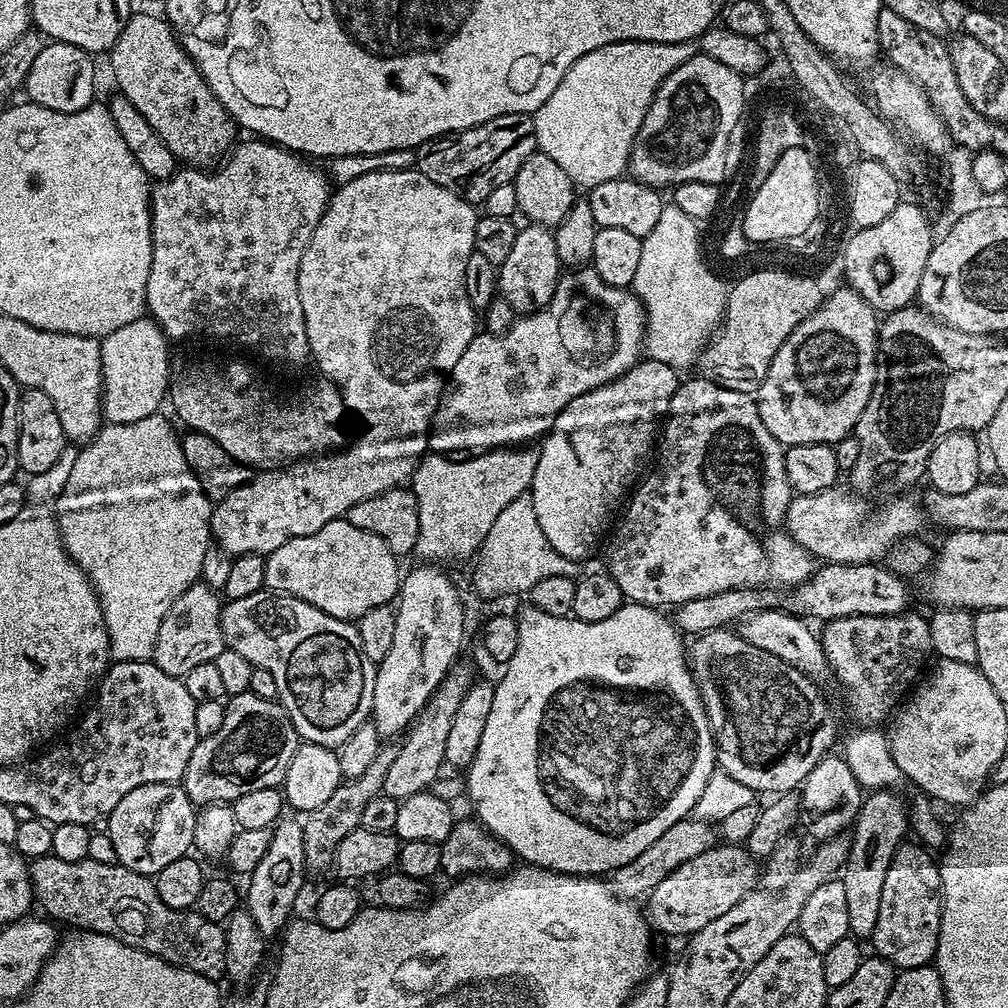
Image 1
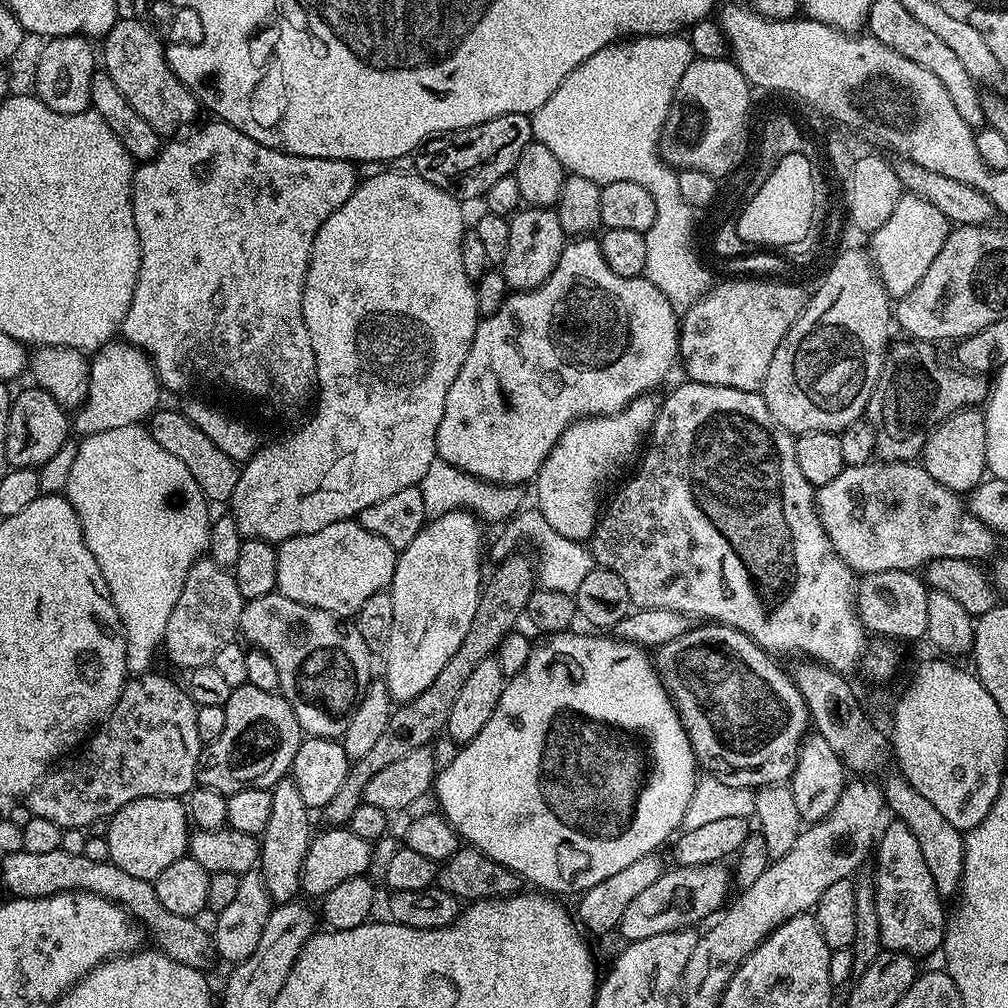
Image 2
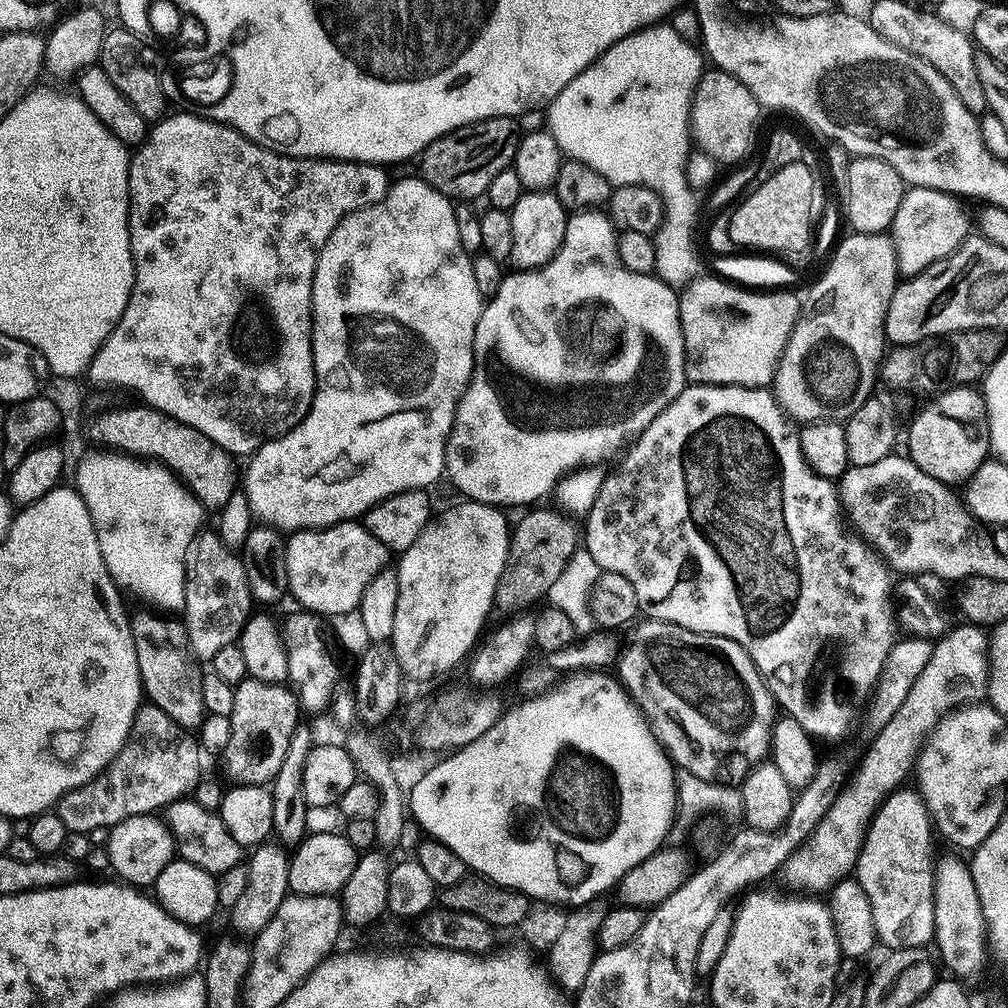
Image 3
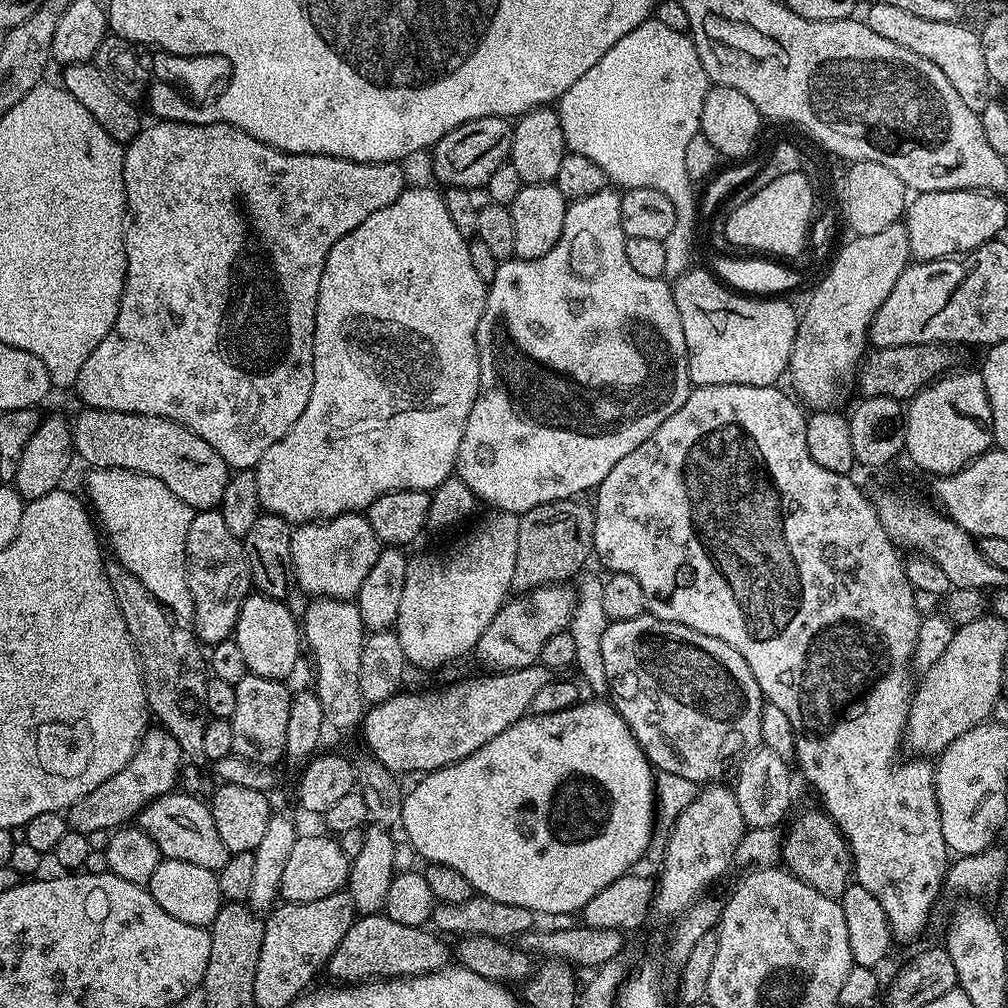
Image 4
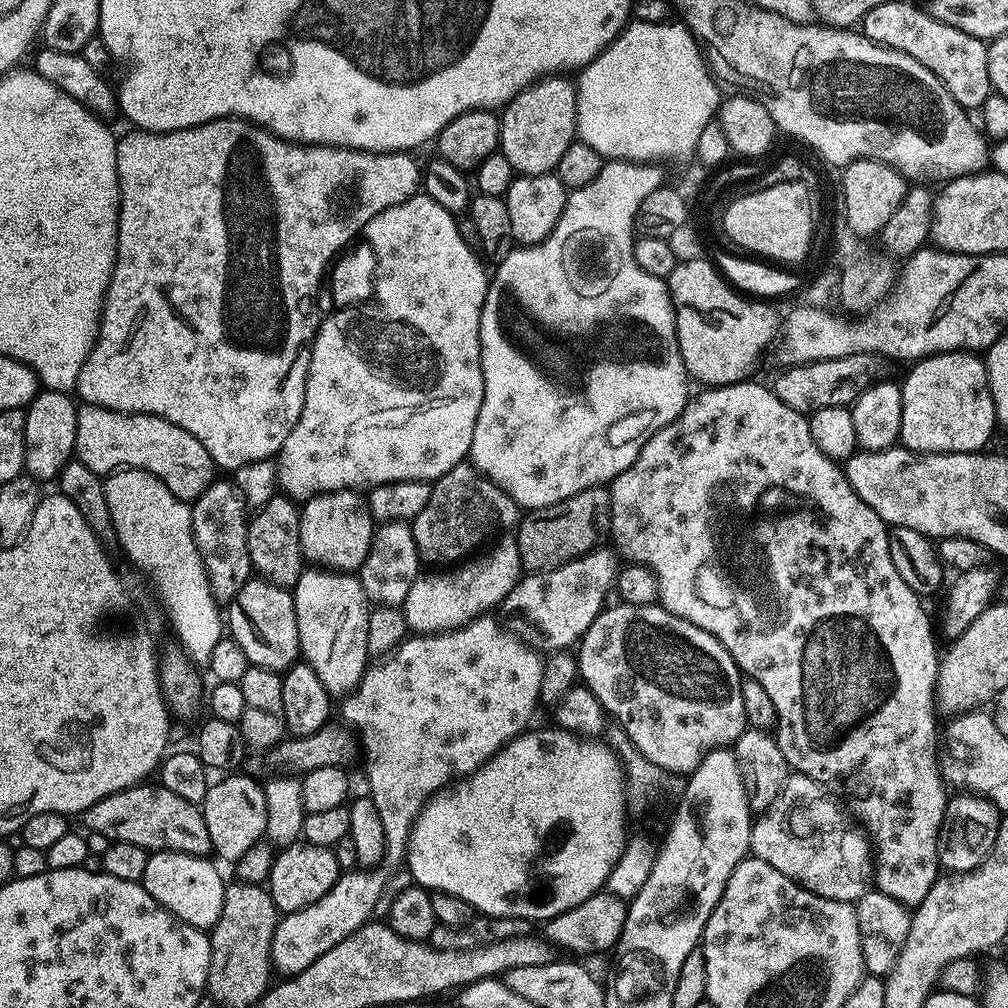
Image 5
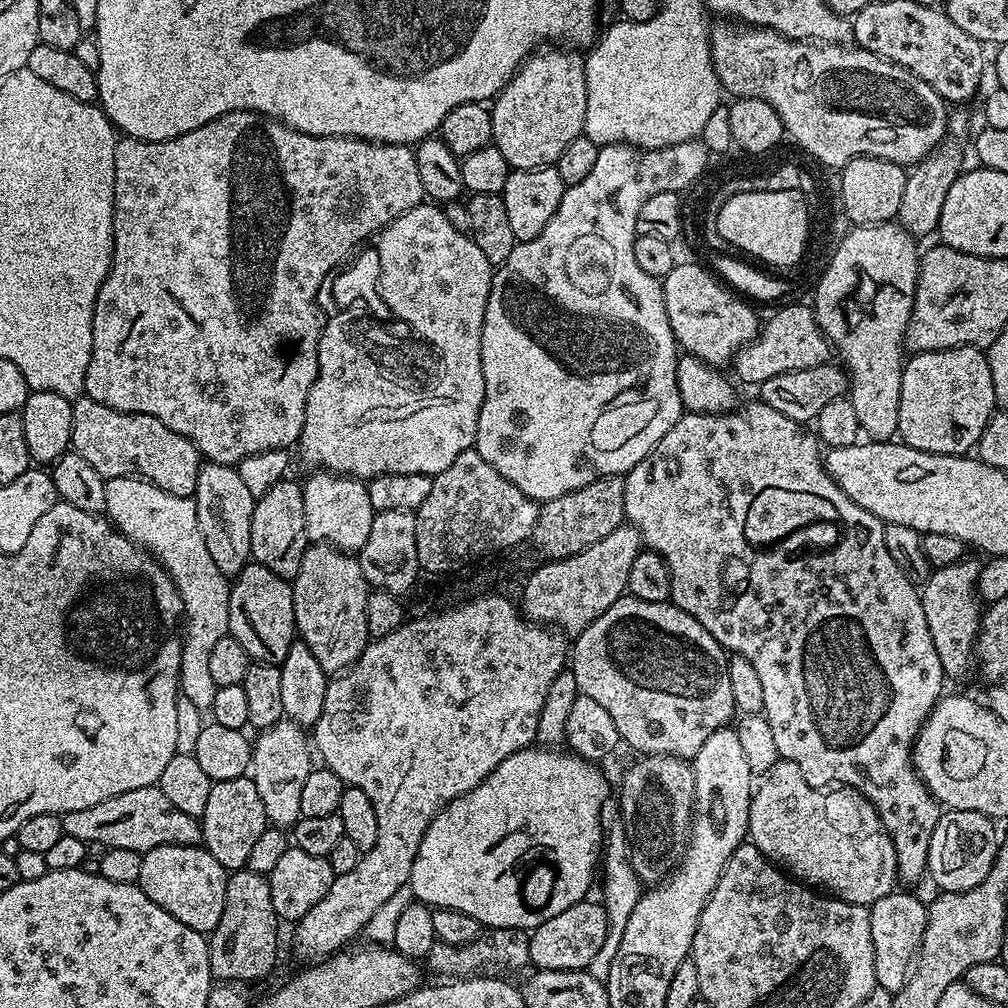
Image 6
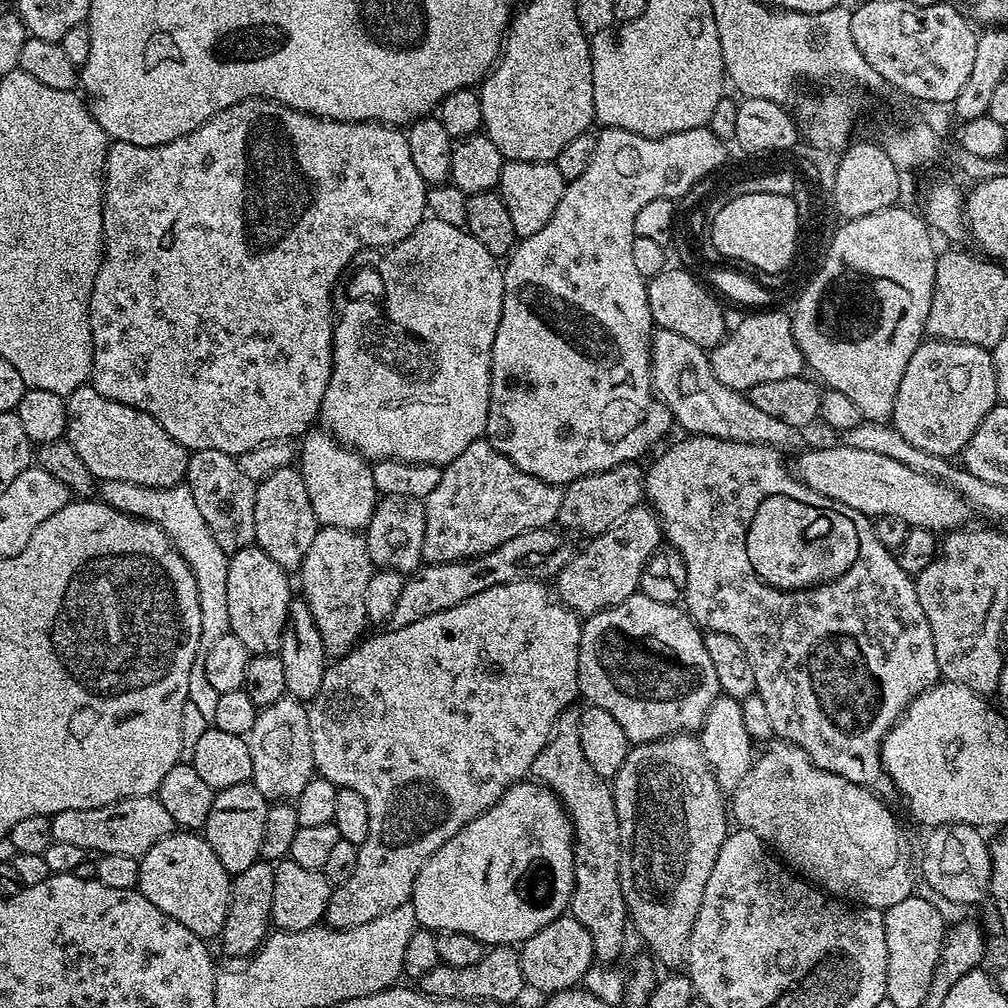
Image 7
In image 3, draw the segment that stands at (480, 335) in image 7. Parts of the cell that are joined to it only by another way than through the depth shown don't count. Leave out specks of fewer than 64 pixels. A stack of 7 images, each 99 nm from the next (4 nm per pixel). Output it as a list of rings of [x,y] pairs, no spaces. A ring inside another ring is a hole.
[[[419,175],[406,176],[397,179],[395,183],[389,187],[388,192],[378,202],[374,202],[365,208],[359,208],[351,212],[349,216],[344,216],[342,222],[338,222],[338,226],[334,226],[334,230],[330,234],[330,238],[326,238],[326,242],[322,246],[322,250],[316,254],[316,269],[314,270],[314,278],[312,279],[312,353],[314,354],[314,366],[316,367],[316,393],[312,399],[310,410],[306,414],[306,418],[302,418],[302,422],[298,422],[298,426],[294,426],[286,434],[282,434],[276,440],[266,440],[260,445],[257,452],[252,453],[247,461],[248,469],[242,472],[242,491],[248,500],[248,506],[252,511],[253,517],[265,528],[275,528],[281,534],[291,534],[294,532],[306,532],[317,528],[329,528],[335,524],[341,524],[344,520],[353,522],[359,521],[365,512],[369,512],[380,500],[390,498],[399,492],[413,492],[416,488],[425,490],[431,489],[431,484],[435,482],[439,476],[445,475],[444,471],[444,447],[448,441],[448,434],[452,429],[456,406],[460,401],[460,395],[468,389],[468,383],[472,377],[472,367],[474,366],[474,334],[478,326],[478,318],[480,317],[480,309],[482,307],[482,297],[478,292],[477,283],[474,282],[474,270],[472,269],[473,257],[466,251],[462,250],[462,242],[458,242],[458,222],[456,221],[456,209],[453,201],[442,195],[438,190],[434,190],[434,186],[430,186]],[[332,344],[336,344],[336,352],[340,352],[340,348],[344,348],[344,352],[352,352],[352,348],[356,348],[356,352],[360,352],[360,356],[364,356],[364,360],[368,360],[368,356],[384,356],[384,364],[332,364]]]

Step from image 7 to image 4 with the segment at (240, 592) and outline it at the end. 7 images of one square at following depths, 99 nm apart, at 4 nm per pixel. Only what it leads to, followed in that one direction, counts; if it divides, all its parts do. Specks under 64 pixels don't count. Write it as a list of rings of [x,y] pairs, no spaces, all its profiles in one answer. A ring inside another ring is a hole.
[[[250,594],[242,602],[234,639],[246,657],[246,666],[251,675],[284,682],[295,670],[300,660],[300,648],[302,652],[302,628],[297,613],[295,616],[286,605],[284,600],[263,594]]]

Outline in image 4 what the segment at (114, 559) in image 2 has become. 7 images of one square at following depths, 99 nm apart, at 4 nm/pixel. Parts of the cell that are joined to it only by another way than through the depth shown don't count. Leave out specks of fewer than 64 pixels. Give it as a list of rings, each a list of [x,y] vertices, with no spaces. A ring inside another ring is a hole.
[[[92,468],[88,476],[88,496],[91,507],[96,507],[99,527],[112,543],[115,559],[146,590],[156,595],[173,616],[181,621],[193,619],[192,595],[188,585],[186,534],[194,509],[158,478],[125,468]],[[100,515],[100,520],[99,516]],[[104,527],[104,528],[103,528]]]

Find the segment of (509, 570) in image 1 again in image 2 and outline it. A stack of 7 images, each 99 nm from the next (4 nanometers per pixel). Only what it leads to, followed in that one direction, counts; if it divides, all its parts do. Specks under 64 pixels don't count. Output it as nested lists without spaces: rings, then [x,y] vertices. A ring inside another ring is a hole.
[[[530,508],[523,509],[511,520],[507,521],[503,528],[500,538],[495,540],[493,546],[491,543],[491,556],[493,554],[494,559],[501,560],[511,555],[515,551],[514,546],[522,540],[530,542],[538,547],[538,554],[536,553],[536,562],[539,568],[538,582],[543,588],[575,595],[583,579],[596,566],[591,549],[581,541],[563,538],[562,534],[558,534],[550,526],[538,508],[532,508],[532,510]]]

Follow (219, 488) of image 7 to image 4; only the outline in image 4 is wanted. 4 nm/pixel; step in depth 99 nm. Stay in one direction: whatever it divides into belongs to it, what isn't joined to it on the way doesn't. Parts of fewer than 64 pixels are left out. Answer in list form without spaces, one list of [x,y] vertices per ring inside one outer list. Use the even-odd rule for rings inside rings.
[[[219,510],[197,511],[186,534],[186,558],[195,635],[208,646],[229,639],[236,631],[242,602],[254,588],[241,537],[230,534]]]

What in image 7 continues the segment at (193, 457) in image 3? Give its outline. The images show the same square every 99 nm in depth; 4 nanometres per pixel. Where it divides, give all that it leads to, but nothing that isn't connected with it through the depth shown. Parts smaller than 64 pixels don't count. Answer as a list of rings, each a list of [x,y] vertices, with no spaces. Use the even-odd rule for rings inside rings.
[[[91,383],[78,386],[66,397],[66,439],[78,450],[82,462],[86,462],[86,470],[100,482],[117,480],[151,488],[172,488],[185,483],[188,475],[189,449],[170,438],[150,414],[102,398]]]

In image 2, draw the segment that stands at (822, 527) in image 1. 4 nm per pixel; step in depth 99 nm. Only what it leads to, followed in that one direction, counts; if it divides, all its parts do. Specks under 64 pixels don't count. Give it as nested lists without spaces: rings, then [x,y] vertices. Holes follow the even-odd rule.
[[[893,460],[850,465],[844,467],[834,482],[826,482],[826,486],[815,489],[815,493],[816,512],[834,550],[857,574],[882,570],[910,572],[923,569],[925,564],[938,558],[984,562],[987,556],[997,555],[997,533],[982,526],[982,522],[978,522],[978,518],[974,518],[968,511],[965,501],[957,493],[942,486],[942,482],[934,482],[934,478],[930,478],[928,471],[919,463]]]

